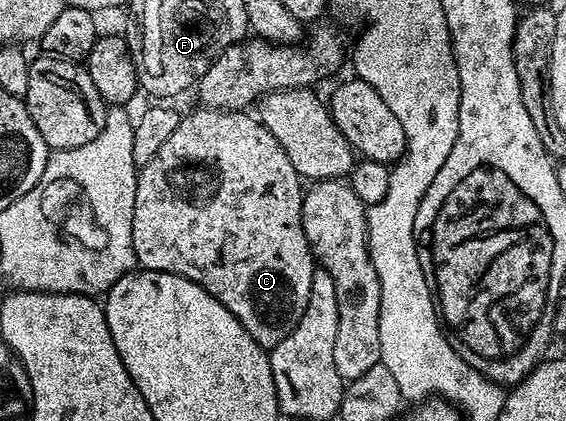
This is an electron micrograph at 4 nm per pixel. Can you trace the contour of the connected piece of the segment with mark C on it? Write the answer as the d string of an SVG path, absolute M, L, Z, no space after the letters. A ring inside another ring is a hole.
M199 106L196 109L196 112L191 112L188 116L184 115L180 119L177 130L173 130L173 135L165 141L165 146L161 146L161 150L157 150L153 162L142 165L138 169L139 181L135 187L135 205L133 206L135 262L140 269L148 272L177 274L191 280L194 284L200 284L205 291L213 294L213 298L217 298L217 302L221 302L221 306L225 306L225 310L229 310L229 314L233 314L233 318L237 318L237 322L241 322L243 329L261 347L270 350L285 338L289 338L289 334L293 334L293 330L297 330L297 326L305 314L305 306L309 306L309 294L313 286L313 274L317 267L317 261L311 252L303 229L305 184L293 166L293 162L289 162L289 154L285 154L281 142L277 142L277 138L273 138L273 134L269 134L266 126L254 115L243 110L228 112L221 108L206 106Z

